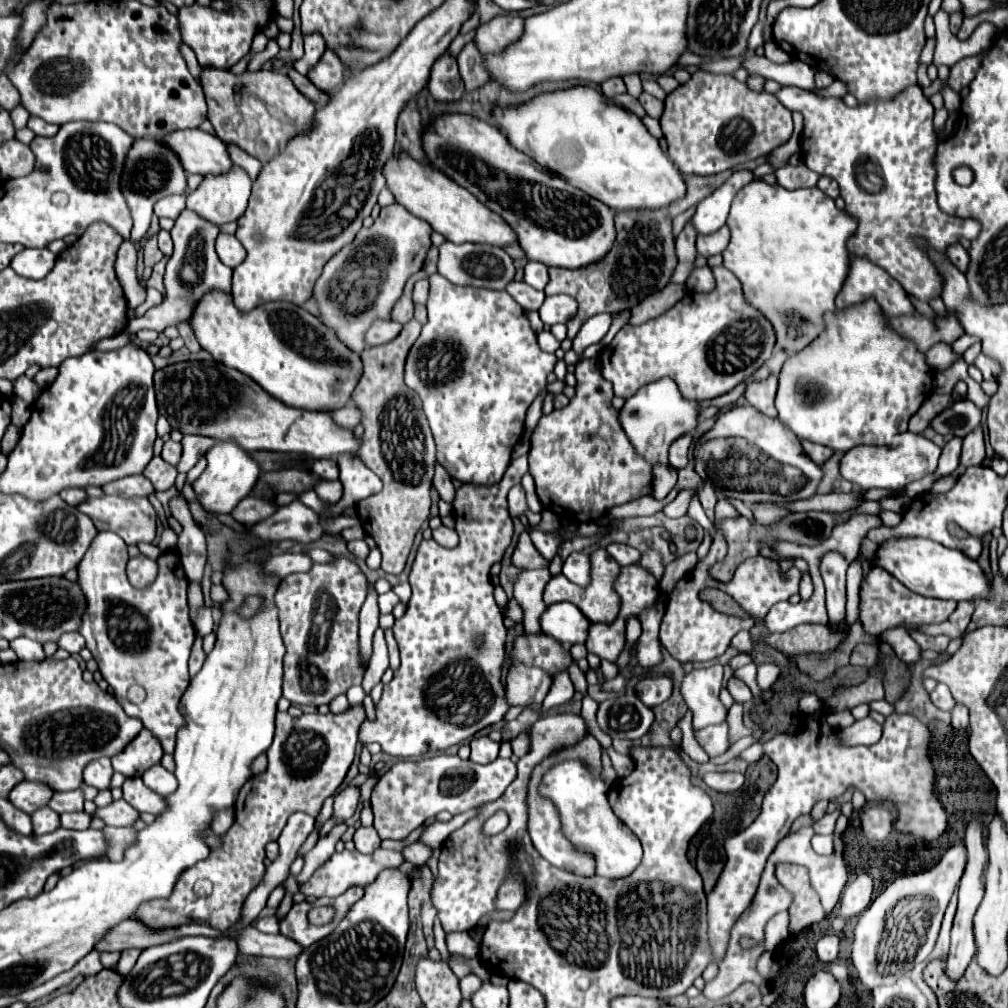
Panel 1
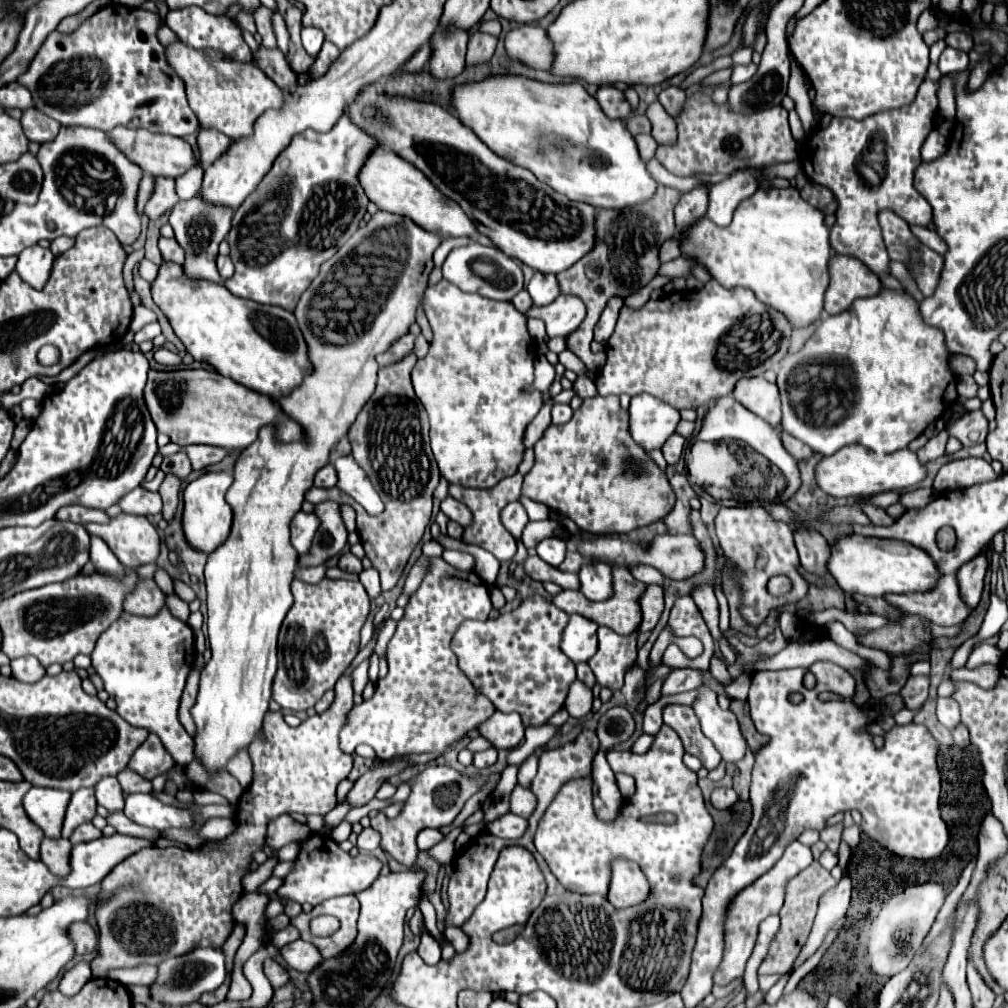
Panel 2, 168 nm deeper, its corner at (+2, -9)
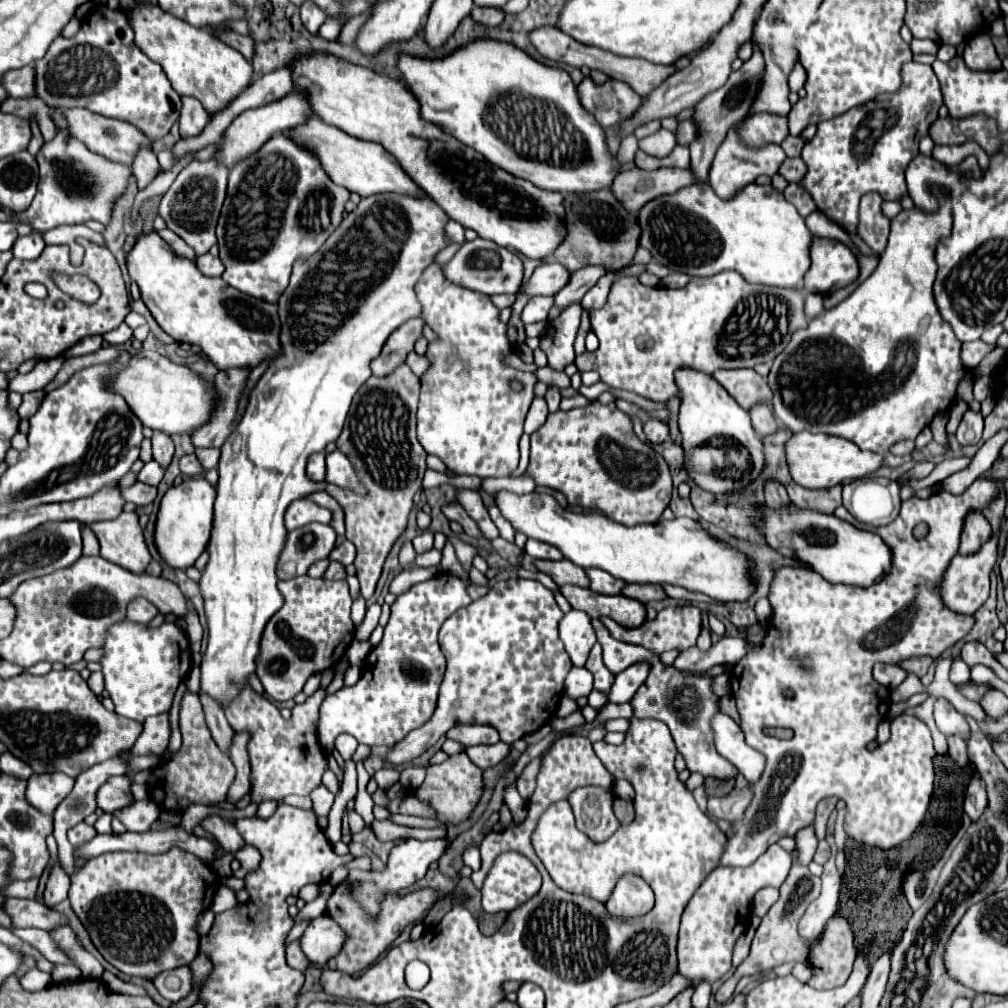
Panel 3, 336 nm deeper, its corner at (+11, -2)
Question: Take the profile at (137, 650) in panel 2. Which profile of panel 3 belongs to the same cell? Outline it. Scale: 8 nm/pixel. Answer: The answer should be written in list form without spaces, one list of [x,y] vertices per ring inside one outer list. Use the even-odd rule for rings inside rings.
[[[121,620],[109,626],[103,642],[101,672],[105,676],[105,690],[115,704],[119,716],[145,722],[149,716],[167,714],[173,696],[191,668],[191,648],[187,634],[173,622],[163,622],[157,628],[147,624]]]

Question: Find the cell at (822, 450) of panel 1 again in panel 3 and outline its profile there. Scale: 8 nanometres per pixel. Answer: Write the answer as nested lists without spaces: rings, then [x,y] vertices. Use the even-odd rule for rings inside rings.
[[[755,406],[753,410],[749,410],[751,414],[751,422],[753,422],[753,428],[757,428],[757,434],[759,436],[771,436],[779,430],[777,422],[775,422],[775,416],[773,412],[769,410],[769,406]]]

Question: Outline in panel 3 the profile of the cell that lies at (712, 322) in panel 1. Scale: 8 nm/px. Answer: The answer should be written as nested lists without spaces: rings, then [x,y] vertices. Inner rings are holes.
[[[721,272],[711,278],[691,278],[685,288],[649,288],[637,278],[619,278],[601,310],[591,314],[591,328],[599,338],[595,352],[575,358],[577,368],[599,372],[601,382],[615,390],[629,390],[655,402],[667,402],[679,396],[675,372],[691,368],[703,374],[731,368],[753,368],[755,364],[771,364],[777,354],[787,346],[793,330],[807,326],[803,314],[803,292],[781,290],[771,286],[749,284],[737,272]]]

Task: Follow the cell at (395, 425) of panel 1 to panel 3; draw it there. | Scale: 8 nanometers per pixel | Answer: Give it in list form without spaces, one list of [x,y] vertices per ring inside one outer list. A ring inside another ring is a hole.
[[[401,364],[391,374],[381,376],[381,378],[371,376],[355,394],[351,410],[345,420],[345,428],[343,428],[341,436],[337,438],[337,448],[349,456],[351,464],[357,470],[357,476],[361,478],[361,482],[365,484],[367,492],[369,492],[367,498],[357,498],[353,494],[349,494],[349,490],[327,488],[327,494],[331,494],[345,512],[347,538],[357,548],[355,566],[357,566],[357,578],[361,582],[361,594],[365,596],[365,600],[369,600],[373,596],[377,580],[379,580],[383,564],[385,564],[385,558],[387,558],[389,550],[393,548],[393,544],[397,542],[397,538],[407,528],[409,514],[415,506],[413,496],[421,490],[423,474],[427,470],[427,464],[425,464],[427,452],[423,450],[423,446],[417,440],[417,402],[419,402],[419,380],[407,364]]]

